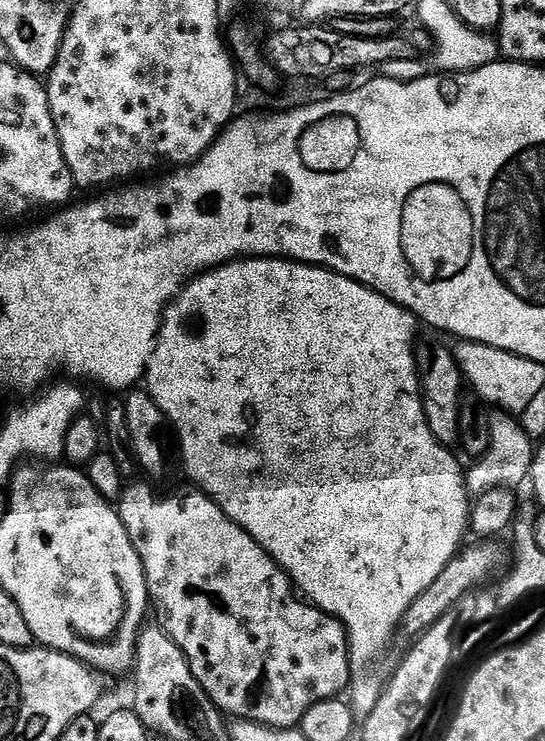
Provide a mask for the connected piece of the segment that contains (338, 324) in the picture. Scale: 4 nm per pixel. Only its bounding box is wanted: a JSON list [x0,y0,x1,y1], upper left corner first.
[146,258,470,718]

